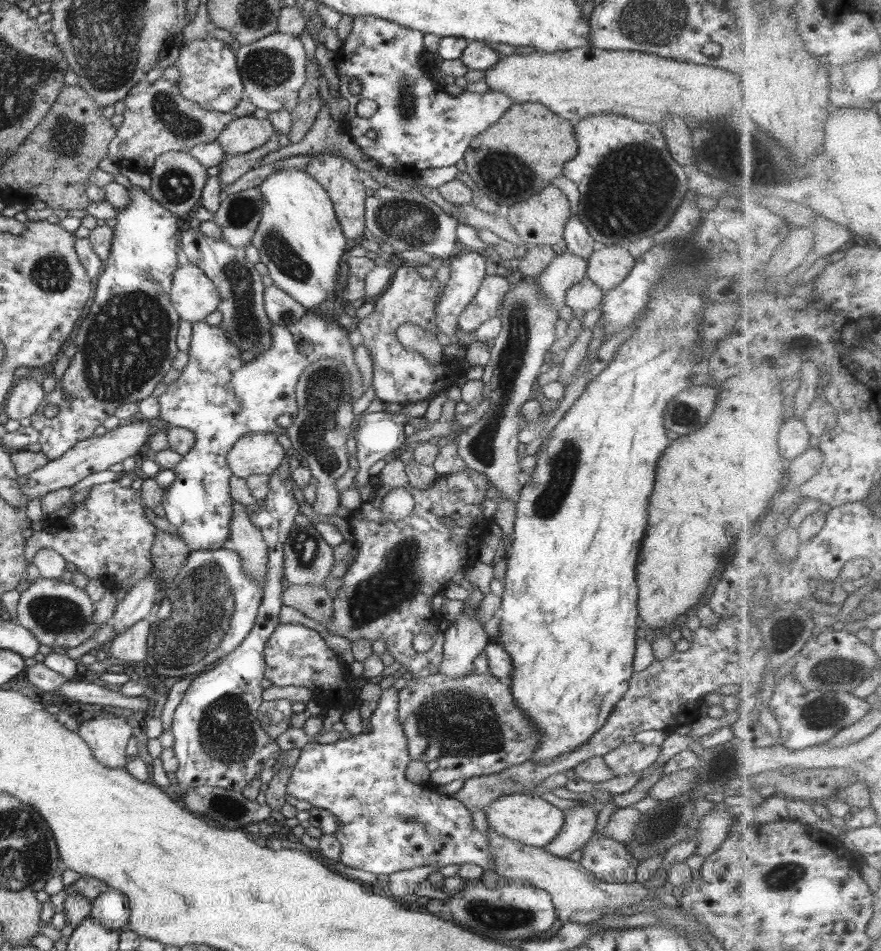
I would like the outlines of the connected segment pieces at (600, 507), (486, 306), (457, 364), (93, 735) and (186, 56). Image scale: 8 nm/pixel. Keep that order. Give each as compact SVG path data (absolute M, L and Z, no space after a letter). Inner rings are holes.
M688 265L688 270L686 274L678 274L675 276L672 284L658 284L658 290L654 290L652 292L652 298L650 298L650 302L645 305L645 313L641 318L641 321L637 324L636 330L632 335L632 338L626 340L626 342L622 343L622 346L618 347L618 350L614 353L614 358L612 358L612 362L606 366L606 370L604 372L600 372L594 380L591 380L584 388L581 396L574 401L570 409L560 418L558 424L554 427L553 430L550 431L550 434L543 439L541 444L541 450L535 454L536 464L535 467L531 470L531 475L529 476L529 481L524 484L523 488L519 491L518 497L515 502L515 510L516 510L516 518L513 524L513 536L511 538L511 545L506 549L506 572L505 572L505 583L504 592L501 597L501 608L499 614L501 616L501 621L499 625L499 635L498 642L502 644L504 650L511 656L513 662L513 675L510 680L508 680L512 694L514 695L514 702L516 702L516 706L518 706L518 710L522 710L522 714L526 714L526 718L528 718L528 722L534 723L534 728L536 728L536 732L540 734L540 739L538 739L538 745L536 745L536 750L532 753L532 759L528 761L534 761L534 764L544 764L544 761L553 761L554 758L558 758L558 756L564 756L564 754L570 754L572 750L576 750L578 746L584 746L594 734L598 733L598 730L604 726L606 720L608 720L608 716L614 712L614 708L616 704L622 700L622 695L628 690L630 679L632 675L635 673L633 670L633 658L635 655L635 641L637 640L638 634L641 633L640 628L640 620L638 618L637 611L637 600L639 595L639 588L636 582L636 563L638 560L638 555L641 547L641 540L645 535L645 528L648 524L648 504L649 498L654 490L655 483L655 472L657 467L658 459L662 456L662 453L670 446L671 440L666 435L667 426L664 424L664 413L666 412L666 407L669 405L669 402L678 394L680 394L683 390L690 388L693 384L690 380L690 377L694 374L694 368L699 362L696 362L696 358L694 358L695 346L699 344L699 338L703 338L701 332L699 331L699 324L701 324L701 320L703 319L703 309L708 305L708 300L711 299L711 295L717 293L721 290L720 285L716 285L712 282L712 280L708 280L702 275L705 274L703 270L696 270L693 266Z
M486 276L476 297L458 316L458 327L469 334L474 333L482 322L497 316L510 286L511 280L502 276Z
M400 266L394 272L394 278L388 290L378 296L375 301L374 312L368 317L355 320L350 329L358 329L363 336L363 344L370 351L373 362L373 382L376 397L384 403L399 402L404 405L410 402L420 402L436 396L447 386L454 385L452 378L466 374L466 363L462 356L451 363L432 366L426 358L417 352L407 350L397 339L395 332L404 323L416 323L416 326L432 331L438 331L435 324L435 304L438 301L439 282L436 278L424 279L416 271L416 267ZM453 364L453 376L448 372L448 365Z
M102 714L78 726L78 736L86 742L94 758L110 768L125 768L126 747L132 737L132 726L114 714Z
M208 32L205 39L186 40L179 48L175 66L180 70L180 80L176 84L184 98L196 101L206 110L227 113L247 97L236 55L228 43L212 37Z

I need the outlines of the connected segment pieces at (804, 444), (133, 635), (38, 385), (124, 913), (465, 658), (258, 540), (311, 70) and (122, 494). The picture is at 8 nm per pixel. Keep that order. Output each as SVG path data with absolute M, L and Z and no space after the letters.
M795 415L789 416L781 432L781 451L788 460L802 456L812 446L813 434L806 420L798 420Z
M150 619L140 620L128 630L121 632L106 645L112 658L123 660L125 664L134 664L146 660L146 642L150 634Z
M33 373L22 377L12 388L6 405L3 405L3 411L9 418L19 421L32 416L44 400L46 393L42 388L41 373Z
M113 888L91 900L91 918L108 930L127 924L130 911L126 895Z
M479 606L474 609L463 607L458 618L443 633L444 660L439 664L439 673L448 678L474 674L474 659L490 642L484 624L479 622Z
M232 504L232 518L225 547L240 555L245 573L254 579L263 590L267 573L268 545L259 529L246 514L246 506Z
M316 61L307 63L307 72L310 76L304 86L299 90L302 97L301 102L290 113L292 122L291 129L287 132L288 140L292 144L300 142L306 133L312 128L312 123L316 120L319 110L323 107L323 101L318 91L316 79L319 77Z
M118 480L92 485L88 489L86 500L75 505L72 514L53 521L54 532L46 529L33 531L25 540L24 556L29 562L25 568L26 582L39 577L33 556L43 548L55 550L89 579L101 579L114 591L124 588L128 593L153 570L151 548L154 546L157 528L144 512L141 491L121 486Z

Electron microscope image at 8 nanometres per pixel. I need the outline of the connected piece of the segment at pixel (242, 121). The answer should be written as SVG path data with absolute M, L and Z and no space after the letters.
M247 115L227 123L217 141L225 153L242 154L269 145L274 134L277 130L268 119Z

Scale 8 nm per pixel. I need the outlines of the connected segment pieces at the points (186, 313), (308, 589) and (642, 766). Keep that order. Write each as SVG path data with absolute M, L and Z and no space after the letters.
M190 262L187 266L180 265L172 278L170 299L182 320L191 323L204 321L218 309L219 291L200 268Z
M290 585L283 590L282 598L284 605L299 610L308 618L323 625L329 622L329 618L333 614L333 598L328 595L324 586Z
M629 740L602 757L616 777L647 770L660 758L662 746L643 746Z

